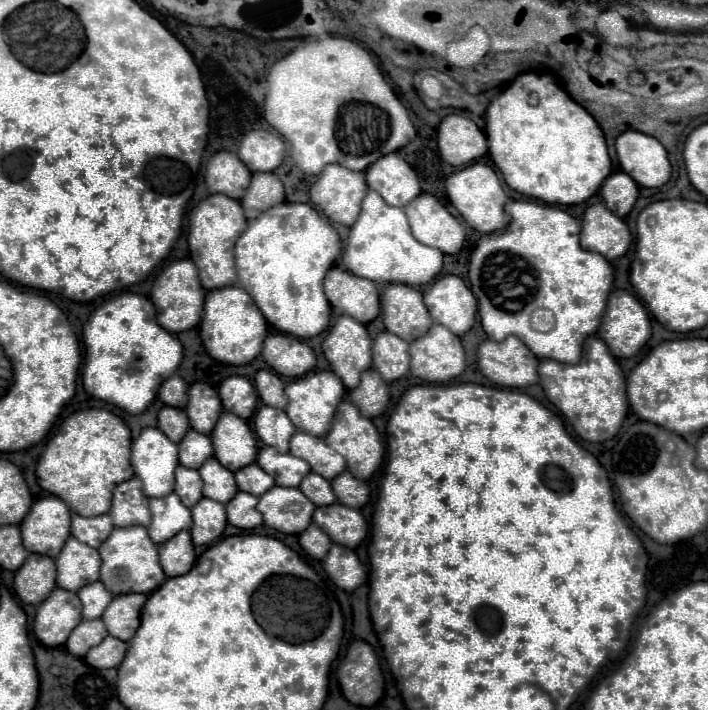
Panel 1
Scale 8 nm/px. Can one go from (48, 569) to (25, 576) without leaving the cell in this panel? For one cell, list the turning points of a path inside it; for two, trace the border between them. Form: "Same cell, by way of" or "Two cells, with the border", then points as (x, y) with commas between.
Same cell, by way of (36, 571)

